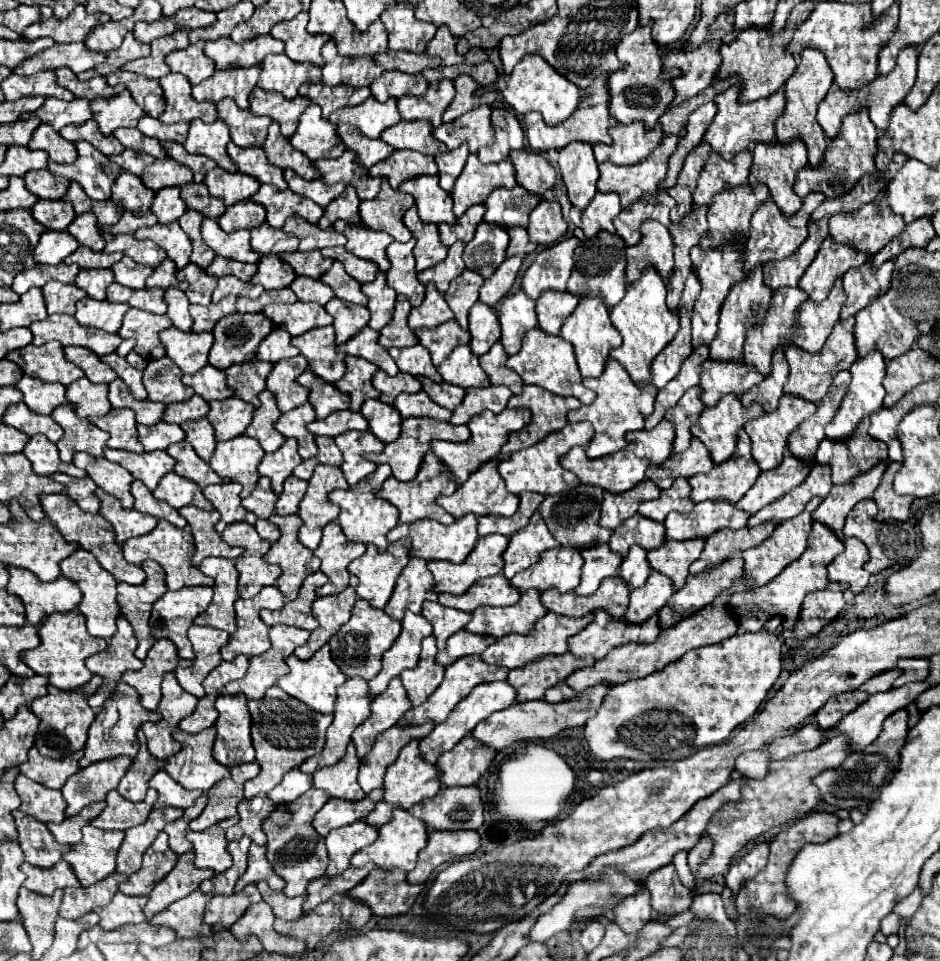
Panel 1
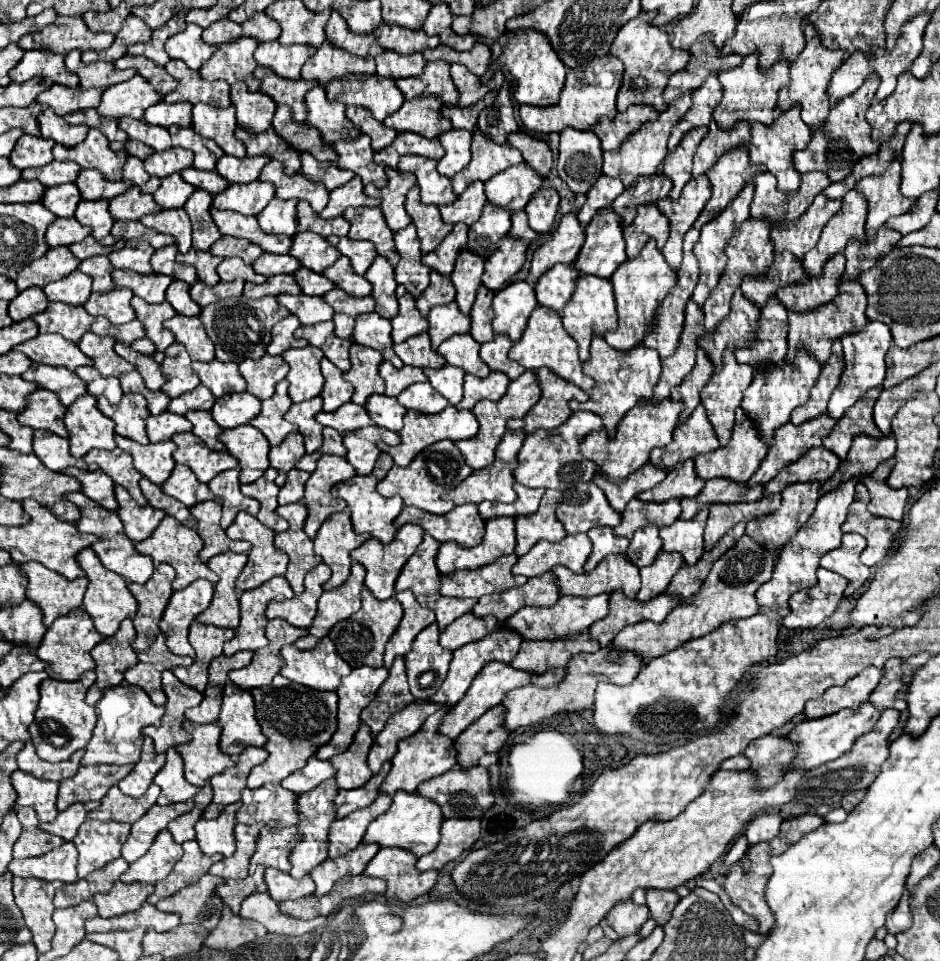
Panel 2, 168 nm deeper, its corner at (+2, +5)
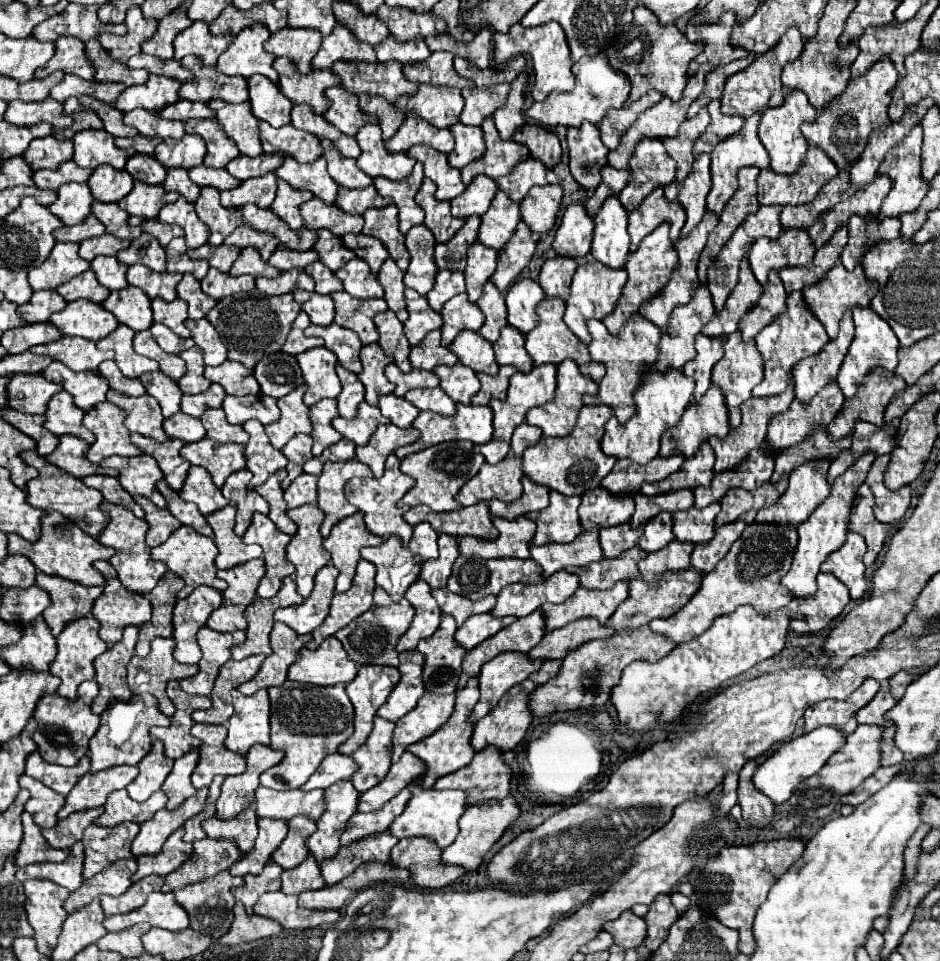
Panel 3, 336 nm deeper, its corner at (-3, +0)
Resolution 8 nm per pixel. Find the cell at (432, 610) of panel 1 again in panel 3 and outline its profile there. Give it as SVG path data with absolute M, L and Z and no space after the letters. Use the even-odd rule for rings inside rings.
M433 589L431 591L433 599L439 603L439 609L443 615L451 615L457 623L457 627L461 627L461 623L469 617L469 615L475 615L475 613L489 613L495 605L495 597L489 595L487 599L481 599L481 601L469 601L461 595L455 595L455 593L449 593L447 589Z

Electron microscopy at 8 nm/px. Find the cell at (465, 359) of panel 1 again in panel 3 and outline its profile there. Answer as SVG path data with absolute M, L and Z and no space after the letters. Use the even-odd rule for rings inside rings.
M461 331L449 347L461 361L461 365L471 367L475 373L497 375L499 365L493 357L493 347L475 331Z

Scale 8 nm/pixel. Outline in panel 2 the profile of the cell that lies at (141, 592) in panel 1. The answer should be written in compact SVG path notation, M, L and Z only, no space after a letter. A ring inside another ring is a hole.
M166 562L158 564L152 578L146 584L130 584L132 596L138 598L138 612L132 618L136 628L136 638L132 642L132 648L136 652L142 652L148 648L156 634L160 634L158 622L162 618L162 612L172 596L172 582L174 582L174 568Z

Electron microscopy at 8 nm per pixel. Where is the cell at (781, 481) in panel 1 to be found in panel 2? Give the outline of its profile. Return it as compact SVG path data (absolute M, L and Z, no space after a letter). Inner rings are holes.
M824 412L800 426L794 426L792 422L788 422L776 428L774 444L770 446L768 454L760 462L760 468L750 478L748 484L756 486L756 484L766 484L768 480L772 480L784 466L800 458L800 454L804 454L808 448L820 446L822 438L832 432L834 424L836 420L830 418L828 412Z

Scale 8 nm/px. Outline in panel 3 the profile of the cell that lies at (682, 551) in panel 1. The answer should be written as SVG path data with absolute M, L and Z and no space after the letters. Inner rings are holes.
M711 503L705 509L689 509L689 511L679 511L673 515L673 533L675 539L681 543L709 543L713 539L713 523L715 515L721 511L719 503Z

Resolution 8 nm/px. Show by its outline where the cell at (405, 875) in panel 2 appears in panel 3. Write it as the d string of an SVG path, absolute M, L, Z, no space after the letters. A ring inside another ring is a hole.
M425 837L401 839L393 851L393 867L405 867L411 873L411 881L421 889L443 889L445 885L457 881L465 869L441 863L441 849Z

